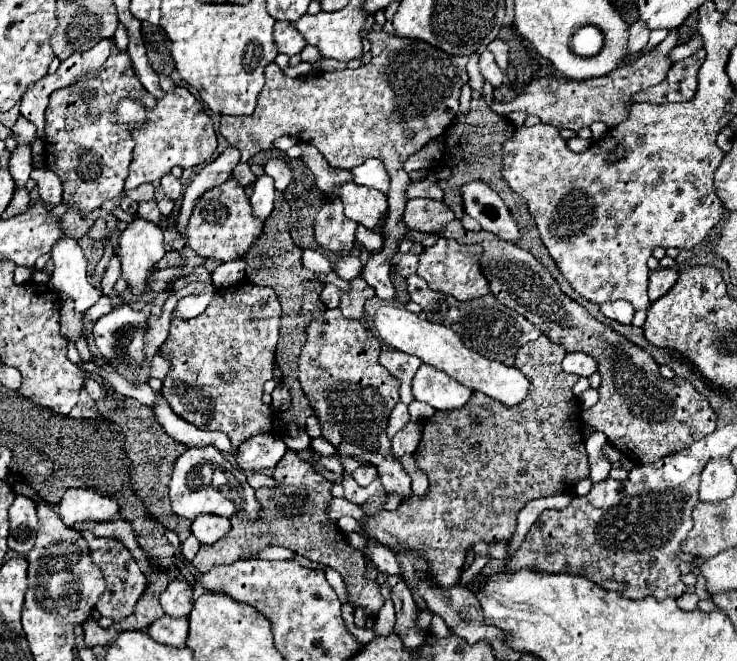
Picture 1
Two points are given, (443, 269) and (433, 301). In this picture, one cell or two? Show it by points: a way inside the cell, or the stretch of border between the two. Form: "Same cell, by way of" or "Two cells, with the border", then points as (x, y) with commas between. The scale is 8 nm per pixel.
Two cells, with the border (416, 273), (428, 283), (430, 288), (444, 294), (449, 294), (459, 301), (481, 298), (490, 293)

